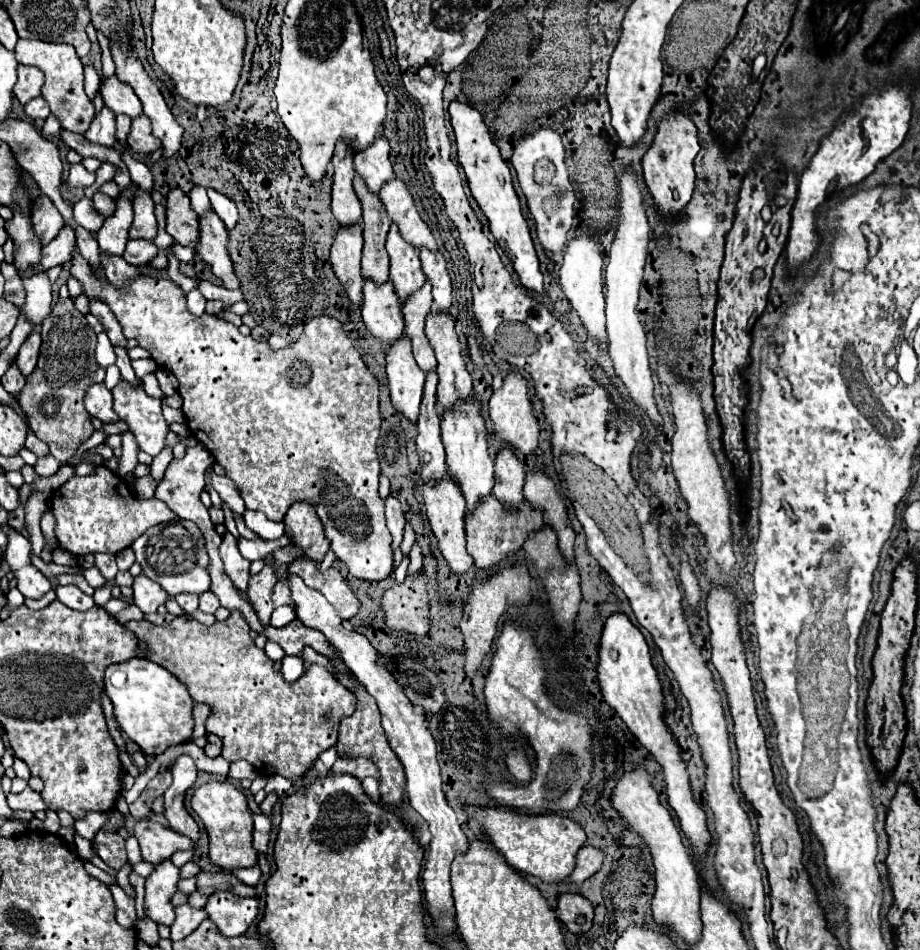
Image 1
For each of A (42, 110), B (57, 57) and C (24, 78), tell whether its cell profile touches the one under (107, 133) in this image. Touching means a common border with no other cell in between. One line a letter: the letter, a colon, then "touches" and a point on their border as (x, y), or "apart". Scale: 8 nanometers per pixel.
A: apart
B: touches (91, 122)
C: apart

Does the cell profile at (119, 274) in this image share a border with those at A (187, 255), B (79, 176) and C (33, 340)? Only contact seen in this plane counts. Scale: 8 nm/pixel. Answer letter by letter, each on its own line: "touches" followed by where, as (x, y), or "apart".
A: apart
B: apart
C: apart

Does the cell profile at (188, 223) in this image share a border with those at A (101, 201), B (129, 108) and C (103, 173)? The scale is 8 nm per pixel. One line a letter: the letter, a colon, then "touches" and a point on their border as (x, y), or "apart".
A: apart
B: apart
C: apart

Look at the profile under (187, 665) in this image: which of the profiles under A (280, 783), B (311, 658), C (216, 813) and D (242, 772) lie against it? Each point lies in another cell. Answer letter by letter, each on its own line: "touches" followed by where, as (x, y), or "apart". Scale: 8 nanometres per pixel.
A: touches (282, 776)
B: touches (319, 665)
C: apart
D: touches (249, 763)

